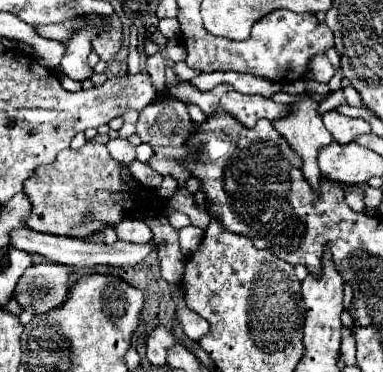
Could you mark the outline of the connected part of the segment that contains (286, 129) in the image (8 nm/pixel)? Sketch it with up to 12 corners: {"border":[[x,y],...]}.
{"border":[[311,98],[273,122],[303,162],[303,176],[319,192],[317,154],[333,138]]}

